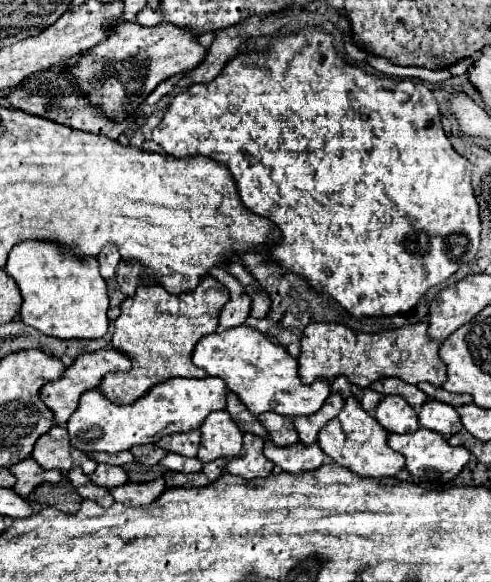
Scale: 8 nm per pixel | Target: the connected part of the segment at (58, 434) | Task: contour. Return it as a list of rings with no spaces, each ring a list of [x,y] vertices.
[[[52,426],[50,432],[42,434],[38,438],[38,444],[34,446],[32,458],[46,470],[62,470],[68,472],[74,466],[82,466],[88,456],[80,450],[76,450],[70,440],[64,426]]]

